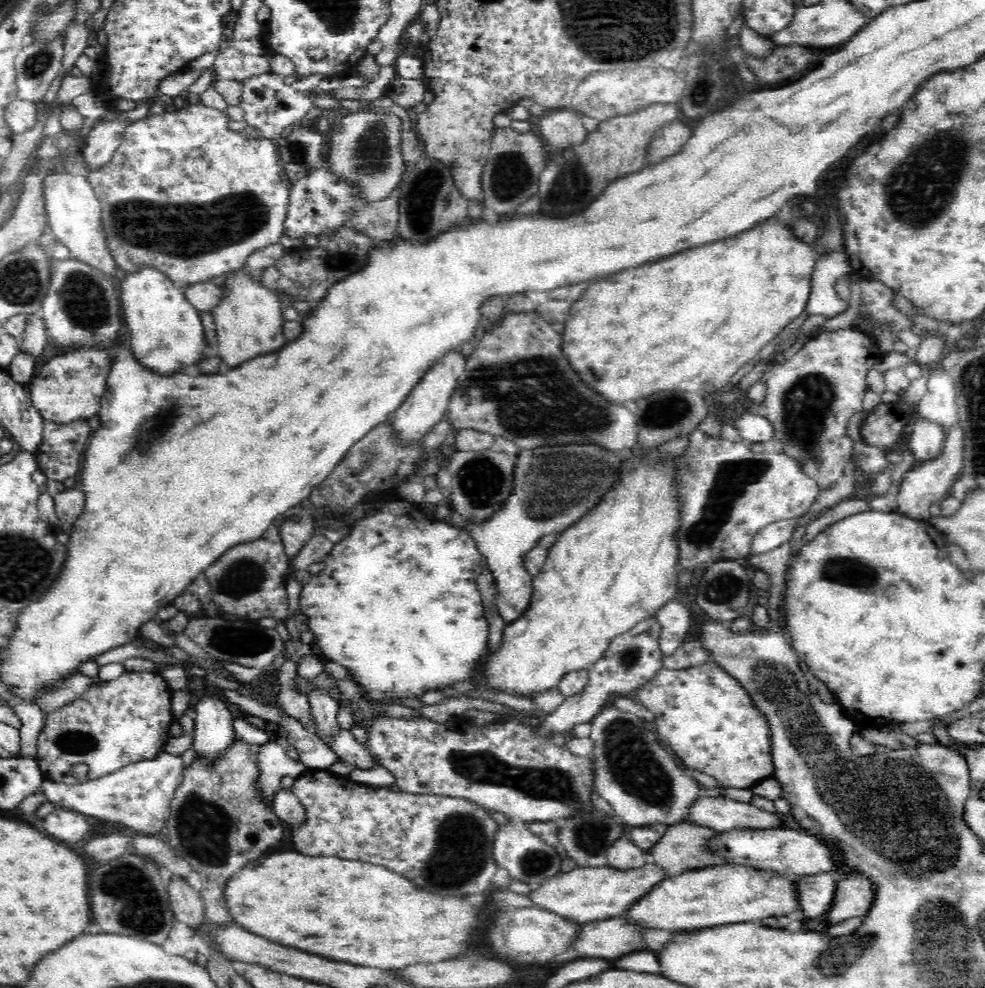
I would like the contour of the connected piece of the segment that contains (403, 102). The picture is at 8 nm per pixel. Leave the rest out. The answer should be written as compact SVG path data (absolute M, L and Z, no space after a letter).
M395 76L385 86L382 96L390 97L398 106L409 112L413 106L422 103L424 94L428 91L424 79L409 79Z

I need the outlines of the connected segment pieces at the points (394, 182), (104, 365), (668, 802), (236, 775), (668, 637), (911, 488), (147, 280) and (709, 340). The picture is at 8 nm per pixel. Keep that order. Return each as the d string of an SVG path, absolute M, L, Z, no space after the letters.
M368 108L349 112L333 124L328 149L331 172L350 185L358 185L356 198L361 203L372 204L386 200L403 182L405 162L401 154L401 126L402 121L397 115L374 113Z
M78 348L46 360L27 386L32 406L39 410L45 422L58 425L69 425L98 415L111 364L107 352L99 348Z
M611 700L600 710L600 714L591 720L590 739L594 741L594 788L599 795L610 802L615 814L622 820L626 827L646 826L650 824L665 824L666 826L686 821L690 814L690 804L700 798L700 784L688 778L668 756L656 736L646 728L643 718L633 713L624 712L615 708Z
M237 738L224 757L216 762L196 756L188 768L181 769L182 782L169 806L164 828L166 842L176 855L190 863L200 875L205 924L209 928L232 926L224 898L226 880L248 862L258 860L262 852L282 838L281 821L263 800L257 778L259 770L248 743Z
M672 599L657 612L655 618L661 627L659 648L664 657L673 656L684 643L690 628L690 612L677 599Z
M956 424L946 432L945 446L935 458L916 464L902 479L897 494L897 511L917 521L931 518L930 506L942 501L950 495L951 487L960 478L964 466L964 437L960 424Z
M142 266L133 274L128 272L120 286L119 299L122 304L122 312L124 312L124 322L130 331L131 351L142 366L146 366L162 376L172 376L174 372L180 372L182 366L186 368L200 360L207 360L207 358L202 358L206 352L202 348L208 348L209 344L202 327L200 311L188 302L182 290L174 287L164 272L156 270L153 266Z
M770 218L770 220L754 226L752 230L746 230L746 232L734 236L734 238L718 239L712 244L704 244L704 246L698 246L698 248L692 248L692 250L684 250L684 252L678 252L674 256L662 258L662 260L652 262L652 264L644 264L644 266L638 266L638 268L630 268L626 272L618 272L614 276L608 276L606 282L602 280L602 282L592 284L580 296L580 300L576 300L576 304L572 306L570 316L566 320L566 330L561 334L562 342L564 342L564 354L570 358L572 366L578 370L578 374L592 388L596 388L602 396L606 396L610 402L624 404L626 400L640 400L640 398L646 398L646 396L650 396L654 392L660 392L660 390L699 392L710 397L716 392L725 390L730 378L744 364L748 364L764 348L765 344L778 341L784 333L784 328L806 311L816 256L814 245L810 246L806 242L800 242L792 234L788 224L782 224L774 218Z

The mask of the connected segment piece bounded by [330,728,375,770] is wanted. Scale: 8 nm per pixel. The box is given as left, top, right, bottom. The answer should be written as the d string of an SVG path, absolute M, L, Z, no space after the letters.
M340 728L340 732L334 736L330 748L344 762L349 762L358 768L370 770L374 768L374 761L365 746L356 741L350 730Z

